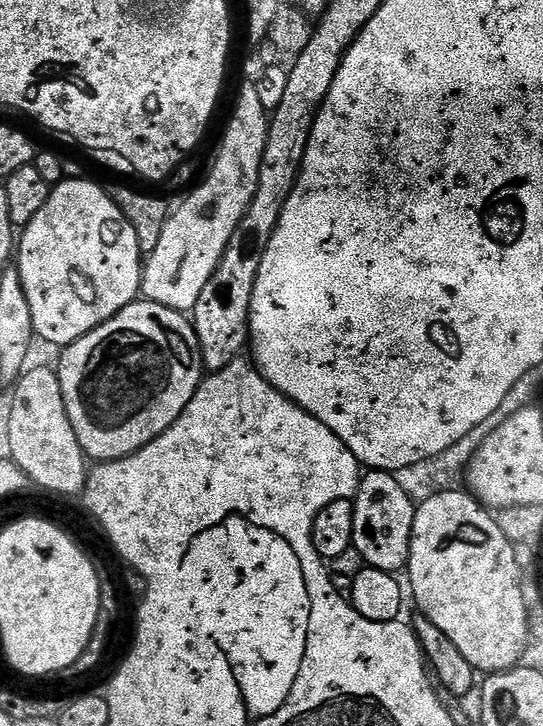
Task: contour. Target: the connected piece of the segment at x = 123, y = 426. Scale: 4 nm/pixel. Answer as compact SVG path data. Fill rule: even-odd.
M135 299L60 353L58 373L65 412L85 456L92 462L121 460L158 438L186 410L206 375L191 319L153 300Z

